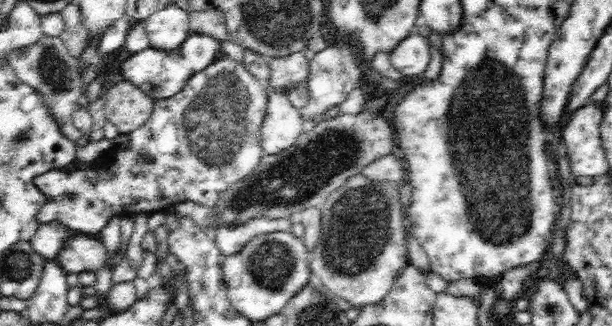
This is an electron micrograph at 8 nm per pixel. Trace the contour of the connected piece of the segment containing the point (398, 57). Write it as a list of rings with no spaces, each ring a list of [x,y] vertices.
[[[415,33],[401,41],[393,53],[390,53],[391,66],[405,76],[425,73],[431,63],[431,45],[429,39]]]

